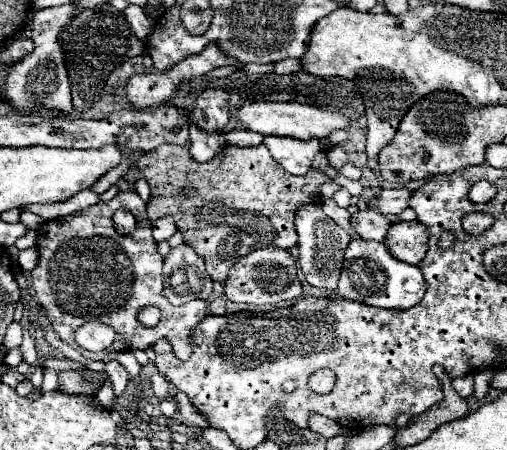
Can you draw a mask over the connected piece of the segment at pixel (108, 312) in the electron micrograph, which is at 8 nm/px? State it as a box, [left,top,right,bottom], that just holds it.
[31,192,207,362]

